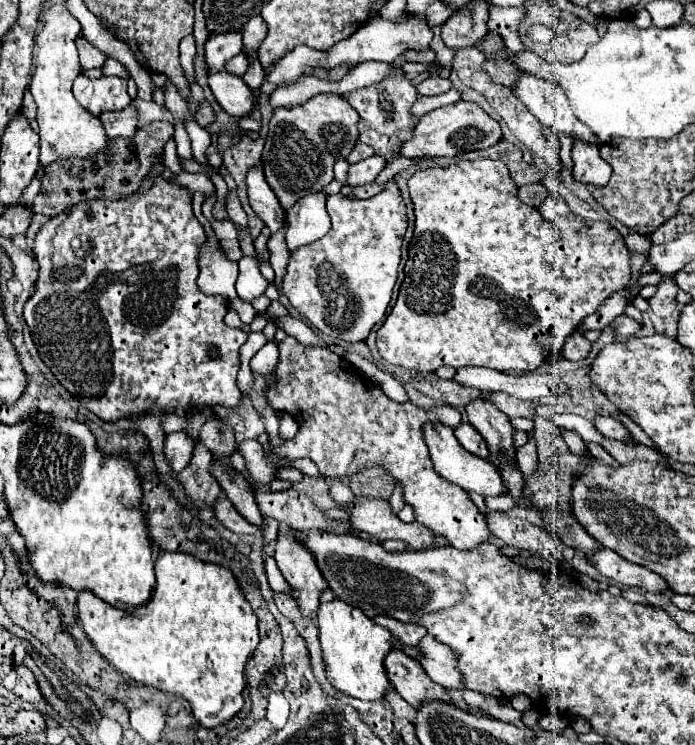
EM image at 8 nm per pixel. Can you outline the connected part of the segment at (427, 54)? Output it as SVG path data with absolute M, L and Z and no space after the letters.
M407 51L403 57L409 61L417 61L417 63L433 63L435 51Z

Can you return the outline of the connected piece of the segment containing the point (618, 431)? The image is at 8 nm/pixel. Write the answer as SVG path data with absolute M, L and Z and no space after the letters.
M597 417L595 427L599 433L603 433L609 439L619 439L619 441L631 441L633 439L631 431L619 419L613 419L613 417Z

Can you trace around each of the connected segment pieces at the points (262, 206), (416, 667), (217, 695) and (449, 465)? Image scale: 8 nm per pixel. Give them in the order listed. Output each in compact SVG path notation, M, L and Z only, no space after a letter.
M251 167L247 171L247 193L249 193L249 205L257 213L257 217L263 219L263 223L269 227L271 233L275 233L283 225L285 211L279 205L279 199L275 197L273 189L267 185L263 169Z
M391 649L383 661L387 671L387 679L395 687L395 691L413 707L419 709L423 703L429 701L443 701L451 703L459 709L469 709L465 701L457 701L443 689L439 683L433 683L429 675L423 671L423 665L411 657L407 657L399 649Z
M161 551L155 561L157 585L153 597L137 607L135 611L123 611L111 607L103 599L99 599L91 591L79 591L77 609L79 619L87 637L93 641L95 649L121 673L127 673L135 683L143 683L149 687L157 687L167 693L177 693L187 699L193 707L195 719L211 729L233 715L239 713L243 707L243 689L245 689L245 663L247 657L259 645L259 631L257 631L257 617L243 597L243 591L237 585L237 579L231 569L199 561L187 553L171 553Z
M427 423L425 427L425 441L427 441L427 447L429 447L429 453L431 453L431 459L433 459L433 465L435 465L435 471L449 479L451 483L459 485L461 489L465 491L475 491L483 497L489 497L489 495L503 495L503 481L501 481L501 475L497 471L497 467L489 461L489 459L479 459L471 453L467 453L457 437L453 435L453 429L449 427L443 427L441 423Z

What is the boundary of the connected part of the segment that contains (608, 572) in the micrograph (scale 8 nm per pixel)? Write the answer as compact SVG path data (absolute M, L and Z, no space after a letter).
M611 549L599 551L599 555L595 555L595 559L589 559L589 563L593 567L597 567L605 577L609 577L617 583L623 583L629 587L639 587L649 593L669 591L667 581L663 581L661 575L649 571L647 567L641 567L641 565L635 565L635 563L623 559L621 555L617 555Z

